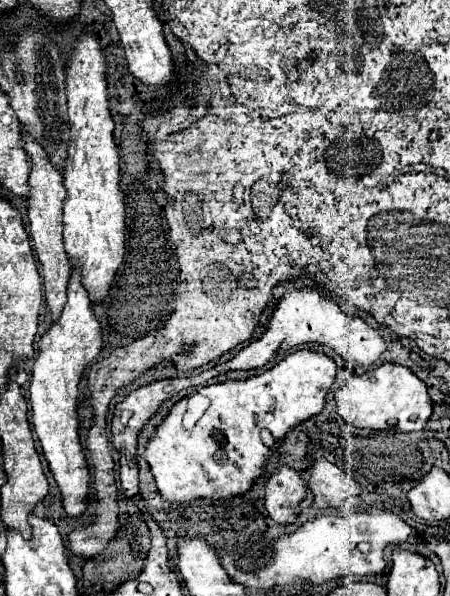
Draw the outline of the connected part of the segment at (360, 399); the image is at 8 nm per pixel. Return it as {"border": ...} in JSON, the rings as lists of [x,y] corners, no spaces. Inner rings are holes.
{"border":[[[382,364],[368,374],[352,376],[336,392],[336,402],[340,416],[354,428],[396,428],[400,432],[416,432],[422,430],[432,416],[432,400],[428,396],[426,384],[414,376],[410,368],[400,364]]]}

